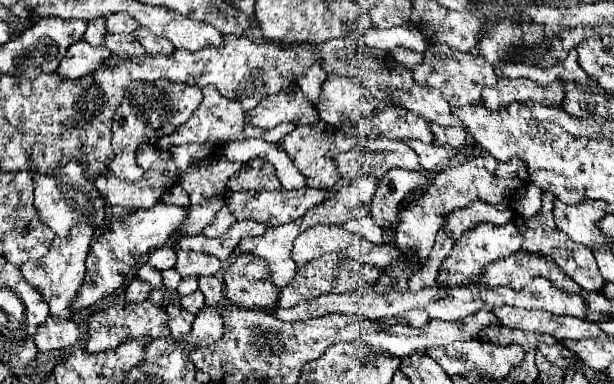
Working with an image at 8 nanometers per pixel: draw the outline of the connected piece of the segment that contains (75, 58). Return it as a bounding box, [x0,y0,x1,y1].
[57,40,109,80]

